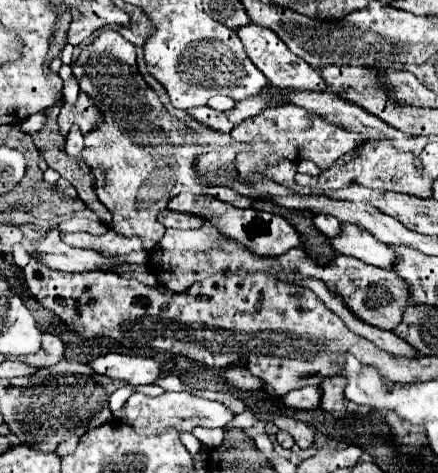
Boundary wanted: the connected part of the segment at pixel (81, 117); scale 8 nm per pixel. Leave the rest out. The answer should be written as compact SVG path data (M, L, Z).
M80 93L76 105L64 103L62 109L60 109L58 115L60 135L66 137L72 123L76 123L82 133L92 131L92 127L96 125L96 115L98 115L98 111L96 111L96 107L92 107L92 101L84 93Z

